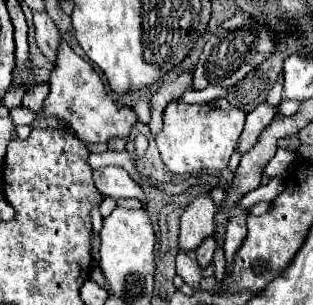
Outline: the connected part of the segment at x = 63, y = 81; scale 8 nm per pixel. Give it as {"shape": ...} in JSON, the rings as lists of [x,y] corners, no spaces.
{"shape":[[[62,41],[58,47],[56,65],[50,73],[48,83],[50,83],[50,93],[44,101],[44,109],[40,115],[56,115],[82,141],[106,143],[112,137],[126,139],[130,135],[130,129],[138,121],[130,107],[114,101],[114,97],[106,91],[106,85],[96,73],[96,69],[88,61],[84,61],[80,55],[76,55],[74,49],[66,41]]]}

